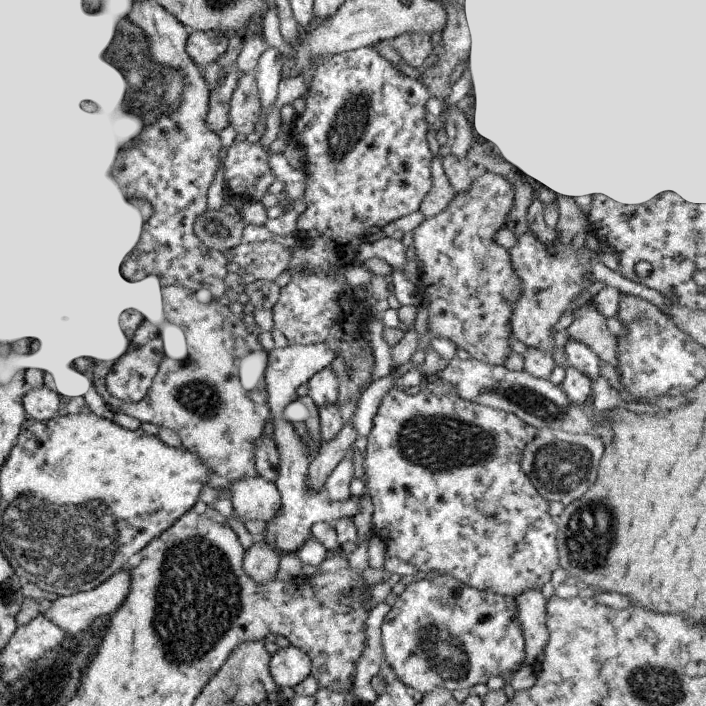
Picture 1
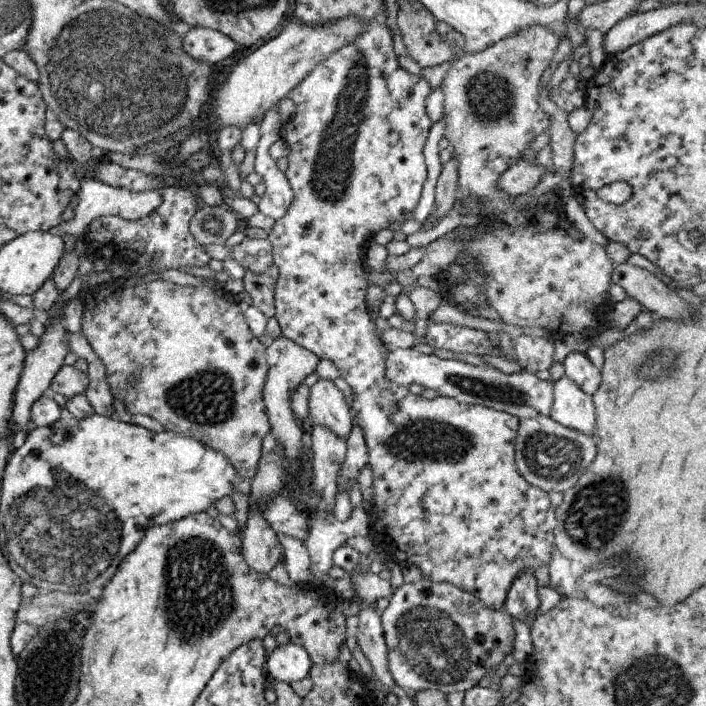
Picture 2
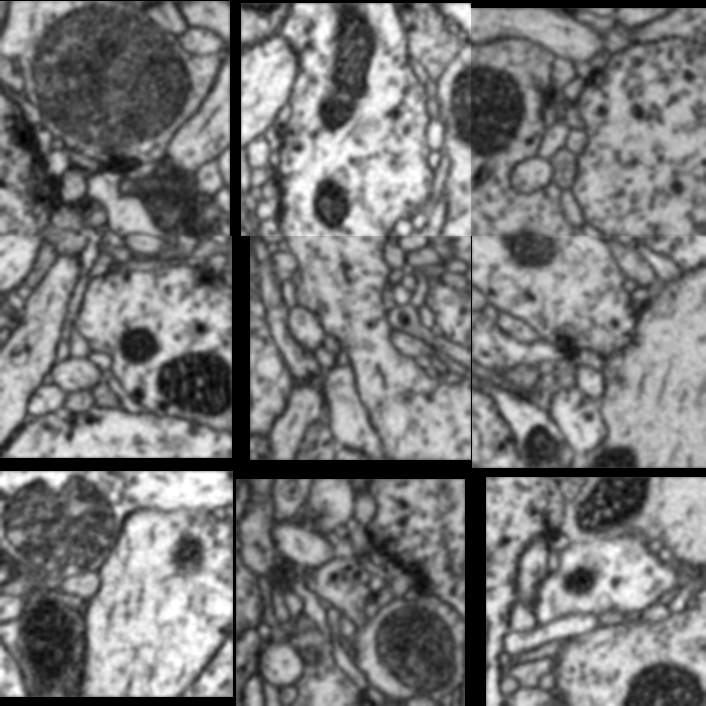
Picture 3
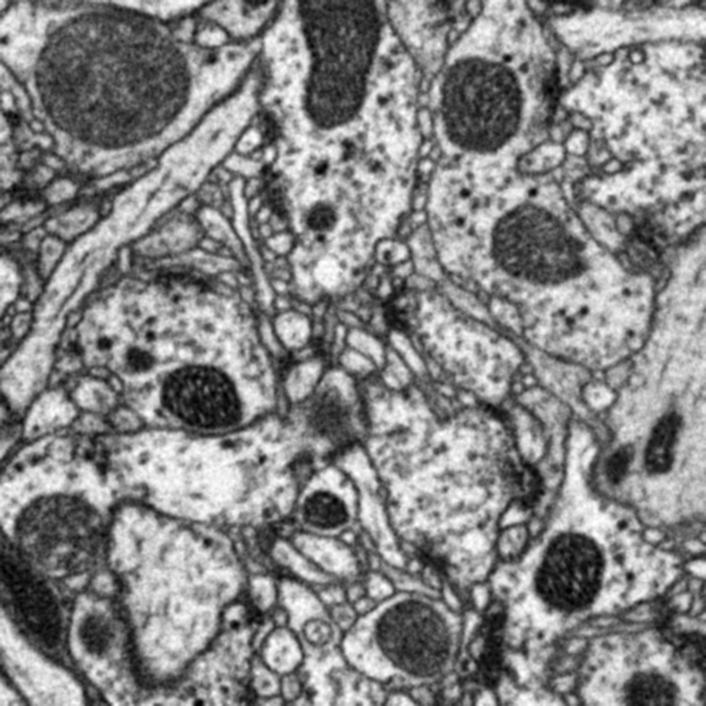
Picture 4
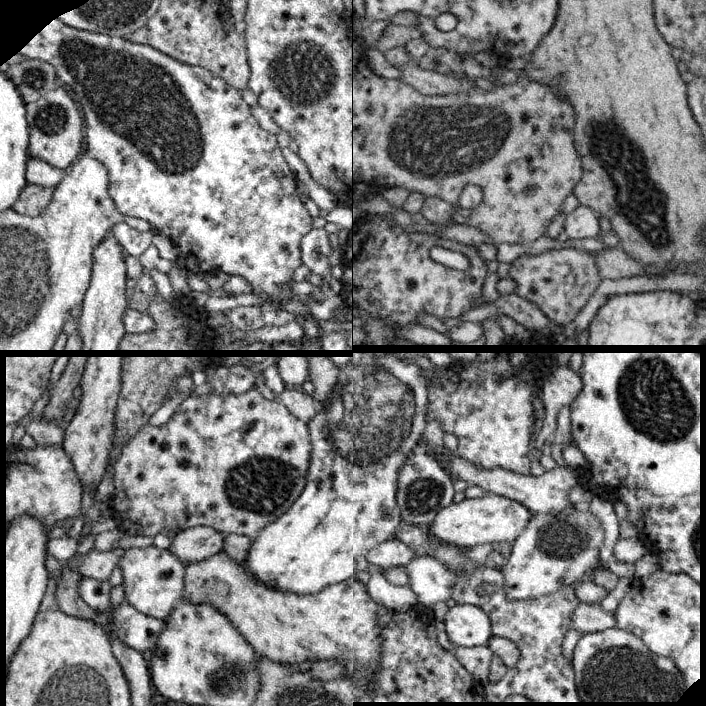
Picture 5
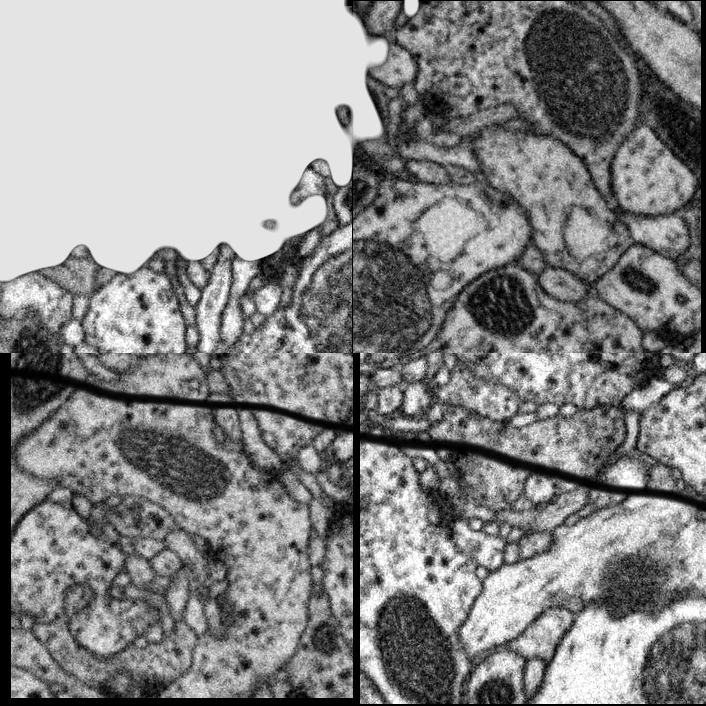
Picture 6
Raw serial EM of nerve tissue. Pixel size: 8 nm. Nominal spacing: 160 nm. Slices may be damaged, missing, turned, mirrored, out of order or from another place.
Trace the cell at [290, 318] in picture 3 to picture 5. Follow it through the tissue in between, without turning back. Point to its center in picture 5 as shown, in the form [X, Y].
[292, 367]

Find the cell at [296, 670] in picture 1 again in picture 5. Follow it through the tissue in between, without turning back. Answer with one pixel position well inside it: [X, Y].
[467, 626]

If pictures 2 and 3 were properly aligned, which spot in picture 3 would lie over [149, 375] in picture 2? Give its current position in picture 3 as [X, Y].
[146, 362]

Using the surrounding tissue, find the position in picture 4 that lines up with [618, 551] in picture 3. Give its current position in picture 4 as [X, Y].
[603, 545]

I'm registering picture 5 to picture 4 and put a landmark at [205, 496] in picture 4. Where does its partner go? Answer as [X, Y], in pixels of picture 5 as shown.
[327, 560]

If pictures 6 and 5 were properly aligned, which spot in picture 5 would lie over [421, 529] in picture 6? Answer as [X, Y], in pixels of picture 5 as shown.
[201, 218]

